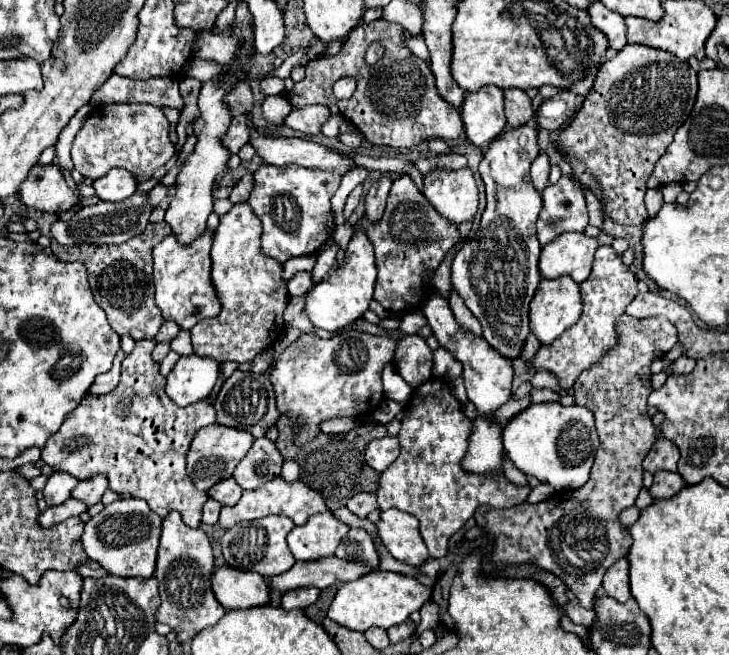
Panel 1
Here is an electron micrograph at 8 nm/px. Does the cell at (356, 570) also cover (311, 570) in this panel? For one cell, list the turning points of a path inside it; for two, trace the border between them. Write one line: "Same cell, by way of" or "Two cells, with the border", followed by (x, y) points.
Same cell, by way of (337, 570)

